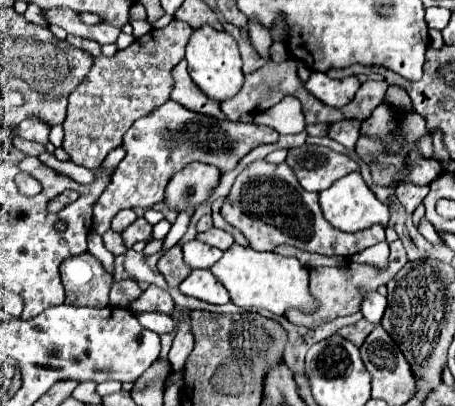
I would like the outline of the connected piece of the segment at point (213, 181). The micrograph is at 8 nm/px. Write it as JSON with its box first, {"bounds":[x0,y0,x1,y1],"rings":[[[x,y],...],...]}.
{"bounds":[167,162,221,210],"rings":[[[203,162],[187,164],[187,168],[179,170],[167,186],[167,206],[173,210],[185,210],[189,204],[199,206],[217,188],[219,176],[221,174],[215,166],[207,166]]]}

